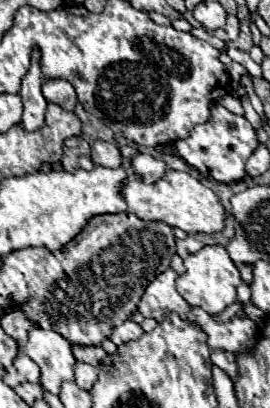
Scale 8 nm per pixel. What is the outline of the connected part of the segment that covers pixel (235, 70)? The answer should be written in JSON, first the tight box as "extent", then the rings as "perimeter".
{"extent":[220,54,244,82],"perimeter":[[[222,54],[222,56],[220,56],[220,60],[226,64],[226,68],[228,68],[228,72],[230,72],[230,78],[238,82],[238,80],[240,80],[240,74],[244,72],[244,68],[242,68],[238,62],[234,62],[228,54]]]}

